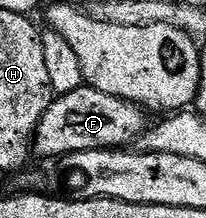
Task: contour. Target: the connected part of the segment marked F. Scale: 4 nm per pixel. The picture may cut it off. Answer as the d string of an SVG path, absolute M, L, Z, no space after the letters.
M84 83L77 91L60 93L40 121L33 136L33 149L43 157L68 157L70 153L84 153L94 149L118 149L138 142L147 132L148 114L140 105L105 95Z

